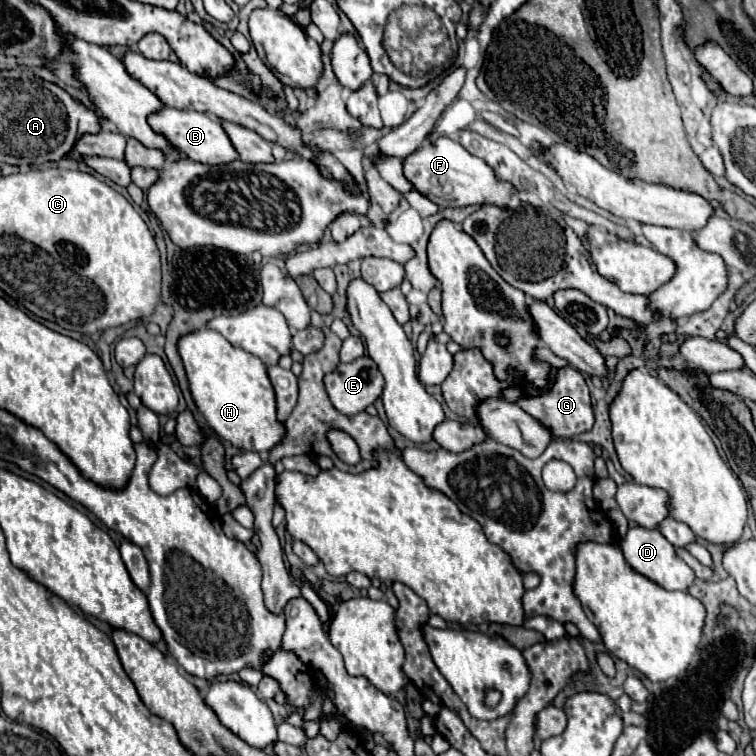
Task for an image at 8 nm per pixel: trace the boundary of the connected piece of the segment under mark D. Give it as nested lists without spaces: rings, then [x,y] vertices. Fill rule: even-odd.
[[[630,527],[626,537],[620,539],[620,549],[624,553],[626,563],[640,575],[648,577],[650,581],[658,583],[666,591],[688,591],[696,579],[694,571],[676,555],[674,547],[666,541],[666,537],[656,529],[644,527]]]

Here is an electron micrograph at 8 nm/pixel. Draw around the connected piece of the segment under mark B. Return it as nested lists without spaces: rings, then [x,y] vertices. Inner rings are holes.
[[[162,107],[160,111],[148,115],[148,123],[154,133],[164,135],[166,141],[178,153],[188,157],[190,161],[204,163],[204,165],[222,165],[222,163],[230,163],[230,161],[238,159],[238,153],[234,151],[228,135],[224,133],[222,125],[218,121],[214,121],[212,115],[198,113],[198,111],[178,111],[172,107]]]

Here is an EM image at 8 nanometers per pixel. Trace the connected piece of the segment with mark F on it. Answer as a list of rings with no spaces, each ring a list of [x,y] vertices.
[[[438,137],[434,143],[426,143],[404,157],[402,171],[412,187],[434,201],[438,207],[496,205],[500,209],[512,211],[524,205],[520,199],[520,189],[516,189],[510,181],[500,181],[484,159],[470,155],[460,143],[448,137]]]

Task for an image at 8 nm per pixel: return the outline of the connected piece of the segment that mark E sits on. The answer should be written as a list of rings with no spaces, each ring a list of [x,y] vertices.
[[[368,355],[354,359],[354,363],[338,363],[338,367],[324,377],[324,387],[334,409],[338,409],[344,415],[356,415],[364,411],[368,405],[372,405],[382,395],[380,371]]]

